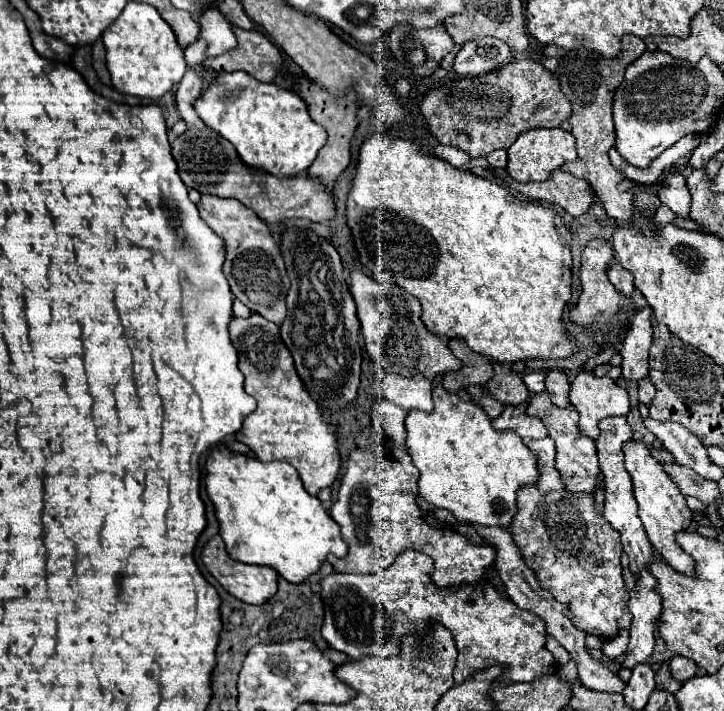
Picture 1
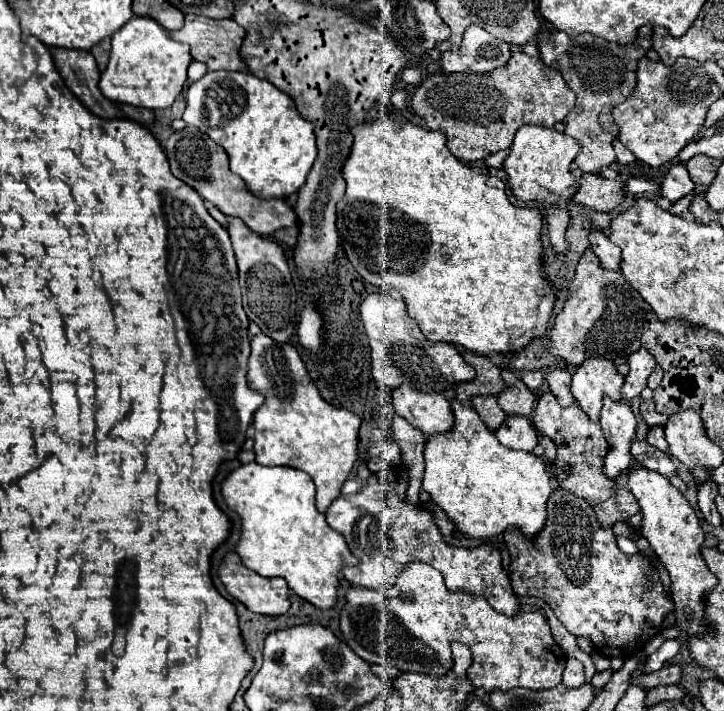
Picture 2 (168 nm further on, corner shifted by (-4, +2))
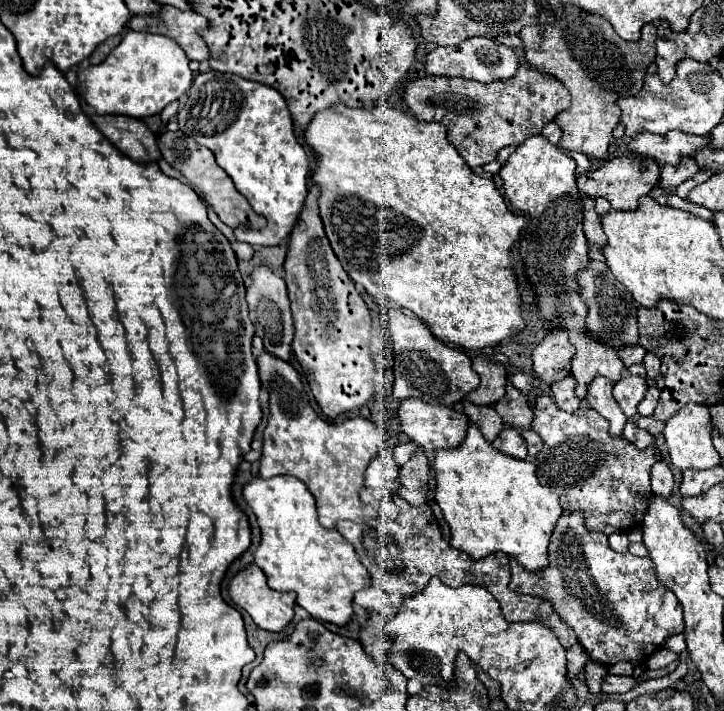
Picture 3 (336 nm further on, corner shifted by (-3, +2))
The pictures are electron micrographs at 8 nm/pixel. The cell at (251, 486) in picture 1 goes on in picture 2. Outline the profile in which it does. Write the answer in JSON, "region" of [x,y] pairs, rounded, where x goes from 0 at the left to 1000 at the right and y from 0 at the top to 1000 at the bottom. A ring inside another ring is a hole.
{"region":[[[349,648],[316,665],[316,671],[305,682],[305,693],[311,707],[336,730],[333,761],[327,767],[327,778],[336,786],[336,792],[363,812],[391,812],[402,831],[407,831],[416,842],[435,851],[438,857],[460,857],[465,851],[471,800],[479,795],[493,795],[496,786],[482,775],[477,758],[452,738],[449,724],[438,719],[435,679],[430,677],[430,671],[413,660],[366,657]]]}

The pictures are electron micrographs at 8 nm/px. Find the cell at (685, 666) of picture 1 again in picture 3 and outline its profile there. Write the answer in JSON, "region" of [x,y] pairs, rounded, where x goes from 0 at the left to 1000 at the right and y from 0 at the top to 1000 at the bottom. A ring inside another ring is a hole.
{"region":[[[837,949],[831,961],[834,975],[867,975],[878,969],[881,952],[878,949]]]}

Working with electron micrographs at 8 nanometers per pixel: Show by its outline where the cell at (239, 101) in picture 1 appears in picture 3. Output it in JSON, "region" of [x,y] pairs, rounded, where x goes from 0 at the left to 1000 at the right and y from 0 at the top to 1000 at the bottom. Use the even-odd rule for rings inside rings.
{"region":[[[285,100],[268,111],[260,142],[246,156],[246,173],[249,173],[249,184],[265,190],[276,204],[287,207],[298,218],[301,232],[318,246],[326,266],[343,280],[348,294],[370,308],[367,322],[359,322],[359,325],[343,325],[337,319],[323,322],[326,339],[340,339],[352,350],[362,346],[387,345],[401,331],[409,314],[409,300],[414,300],[414,291],[425,269],[423,252],[428,241],[428,224],[423,218],[423,210],[412,201],[406,190],[403,165],[398,159],[392,136],[370,120],[343,114],[329,105],[318,105],[318,103]]]}

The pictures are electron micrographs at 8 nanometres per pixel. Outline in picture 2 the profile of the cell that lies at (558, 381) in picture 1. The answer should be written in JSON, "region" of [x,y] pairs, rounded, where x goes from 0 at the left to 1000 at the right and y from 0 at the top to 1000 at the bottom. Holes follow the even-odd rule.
{"region":[[[764,519],[758,527],[756,527],[756,539],[758,539],[758,547],[761,553],[769,558],[772,570],[775,572],[786,572],[794,567],[786,544],[789,544],[789,525],[780,522],[780,519]]]}

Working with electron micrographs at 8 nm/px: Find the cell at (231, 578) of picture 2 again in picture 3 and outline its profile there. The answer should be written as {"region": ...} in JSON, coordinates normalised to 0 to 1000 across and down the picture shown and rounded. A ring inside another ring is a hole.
{"region":[[[348,792],[340,800],[329,803],[320,817],[315,820],[315,837],[320,840],[320,845],[340,857],[343,865],[351,871],[351,876],[356,876],[362,885],[367,887],[390,887],[406,868],[406,848],[409,848],[409,837],[401,831],[378,831],[367,823],[367,812],[365,806]]]}

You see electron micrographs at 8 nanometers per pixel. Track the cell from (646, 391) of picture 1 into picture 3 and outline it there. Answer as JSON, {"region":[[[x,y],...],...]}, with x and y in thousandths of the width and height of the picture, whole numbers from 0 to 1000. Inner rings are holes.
{"region":[[[892,496],[892,502],[890,502],[890,516],[892,516],[892,527],[895,527],[895,533],[906,536],[906,530],[912,527],[912,505],[909,505],[906,499]]]}

